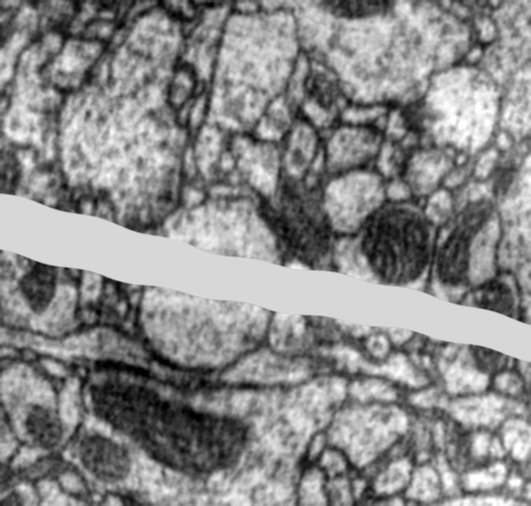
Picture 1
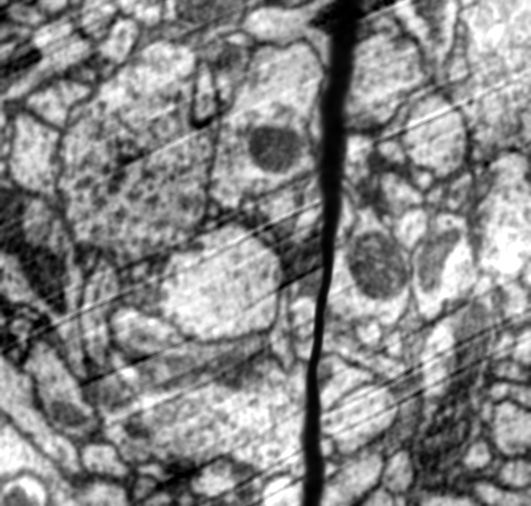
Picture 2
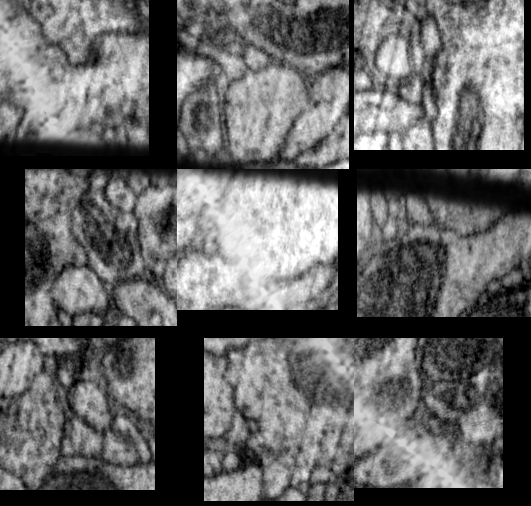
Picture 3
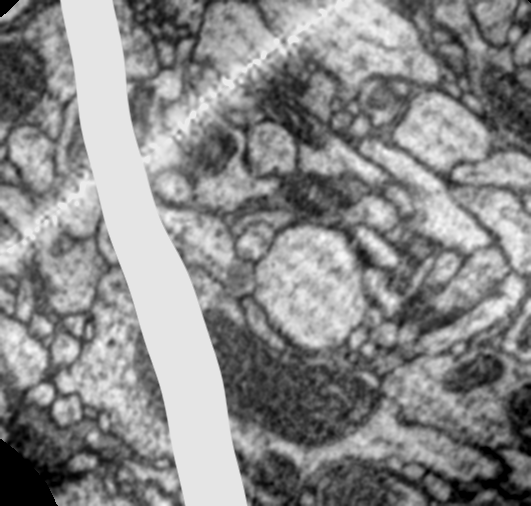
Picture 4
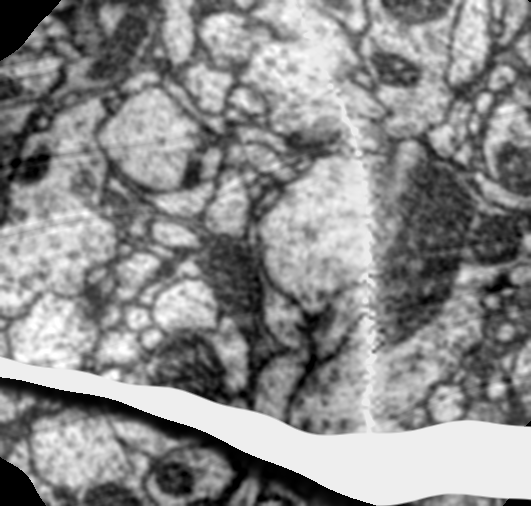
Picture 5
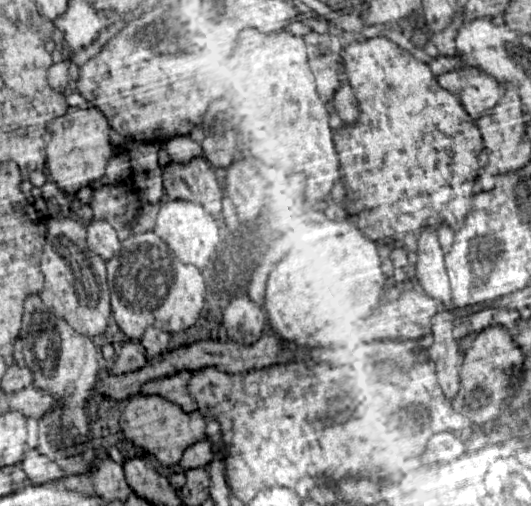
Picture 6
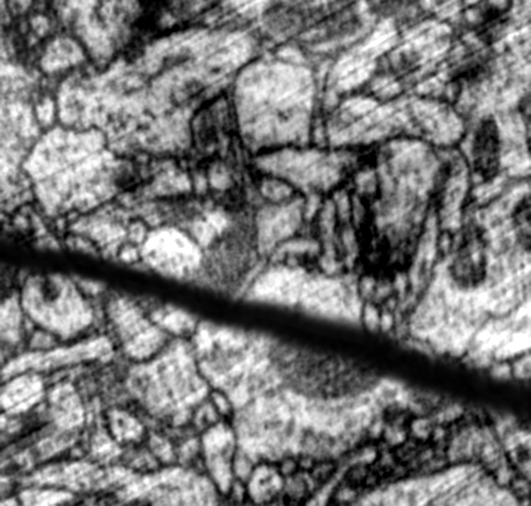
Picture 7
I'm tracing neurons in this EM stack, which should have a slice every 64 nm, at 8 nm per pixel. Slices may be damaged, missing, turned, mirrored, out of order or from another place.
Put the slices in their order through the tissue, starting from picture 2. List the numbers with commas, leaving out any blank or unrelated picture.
2, 6, 1, 5, 7, 4, 3

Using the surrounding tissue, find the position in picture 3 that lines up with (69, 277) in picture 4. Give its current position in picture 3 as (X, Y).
(150, 382)

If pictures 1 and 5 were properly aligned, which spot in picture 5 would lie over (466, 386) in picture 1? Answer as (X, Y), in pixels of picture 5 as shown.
(225, 485)

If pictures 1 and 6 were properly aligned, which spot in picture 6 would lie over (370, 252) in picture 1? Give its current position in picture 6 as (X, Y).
(170, 284)

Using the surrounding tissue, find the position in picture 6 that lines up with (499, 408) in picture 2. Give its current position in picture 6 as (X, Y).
(17, 420)

